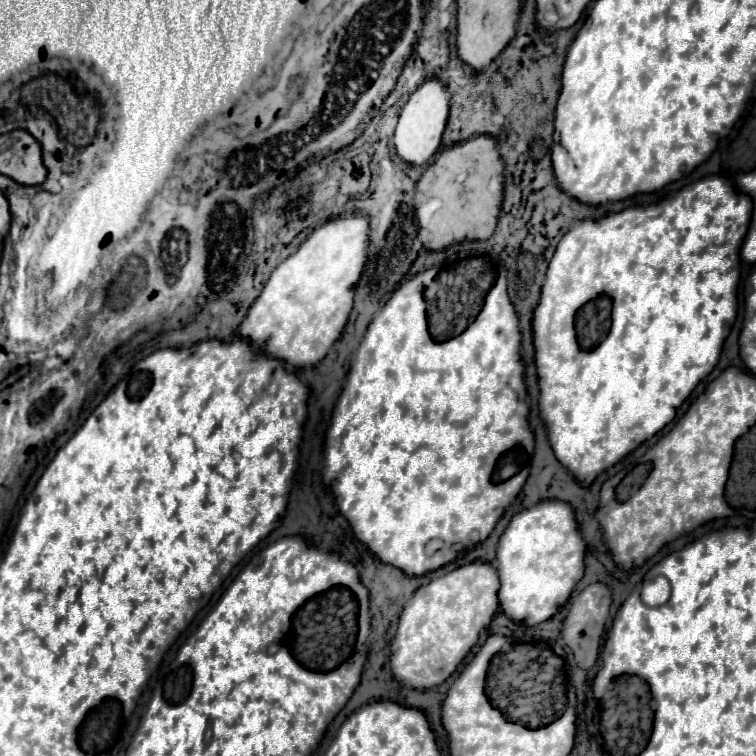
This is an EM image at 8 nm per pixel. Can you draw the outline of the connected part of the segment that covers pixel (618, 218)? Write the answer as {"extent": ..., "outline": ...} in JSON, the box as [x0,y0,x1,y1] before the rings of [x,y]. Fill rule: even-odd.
{"extent":[532,176,752,486],"outline":[[[706,176],[706,178],[700,178],[700,180],[684,186],[672,198],[664,198],[646,208],[630,206],[630,208],[624,208],[622,212],[608,214],[600,220],[582,220],[558,242],[556,252],[554,252],[552,262],[546,272],[540,304],[536,306],[534,320],[532,320],[534,344],[536,344],[536,368],[538,368],[538,384],[540,384],[540,416],[548,426],[548,440],[550,440],[550,446],[552,446],[558,462],[564,468],[568,468],[576,476],[576,480],[580,480],[584,486],[588,486],[600,472],[614,466],[626,454],[636,450],[644,440],[648,440],[658,430],[662,430],[668,422],[672,422],[678,406],[682,406],[682,402],[690,396],[690,392],[696,388],[696,384],[702,378],[706,378],[712,372],[712,368],[718,364],[722,344],[730,332],[730,326],[736,320],[736,286],[738,286],[738,278],[740,278],[740,246],[746,236],[750,216],[752,216],[752,198],[748,194],[738,192],[734,188],[734,184],[724,176]],[[600,294],[606,294],[612,298],[612,316],[610,316],[608,336],[604,336],[594,348],[584,350],[576,338],[574,316],[576,316],[578,308],[582,308],[590,298],[596,298]]]}

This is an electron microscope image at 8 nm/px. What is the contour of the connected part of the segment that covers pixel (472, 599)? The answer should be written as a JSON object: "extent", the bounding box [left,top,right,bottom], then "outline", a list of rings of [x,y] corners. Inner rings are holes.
{"extent":[392,562,498,688],"outline":[[[470,562],[430,584],[420,586],[406,602],[396,638],[392,642],[392,672],[410,688],[432,688],[442,684],[476,644],[480,630],[498,612],[498,572],[490,562]]]}

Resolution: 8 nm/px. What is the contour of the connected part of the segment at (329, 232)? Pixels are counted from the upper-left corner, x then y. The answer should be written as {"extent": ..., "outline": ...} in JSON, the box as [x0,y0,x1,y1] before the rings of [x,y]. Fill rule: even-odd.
{"extent":[240,212,370,368],"outline":[[[360,212],[334,216],[312,230],[312,234],[298,246],[294,254],[290,254],[270,276],[266,282],[262,294],[256,298],[256,302],[250,306],[246,318],[240,324],[240,334],[252,344],[258,344],[260,350],[266,354],[272,354],[280,360],[286,360],[290,366],[304,368],[318,364],[330,346],[338,340],[342,328],[346,326],[346,320],[352,310],[354,300],[354,288],[360,280],[360,274],[364,270],[366,258],[368,258],[368,232],[370,222],[368,216]]]}

